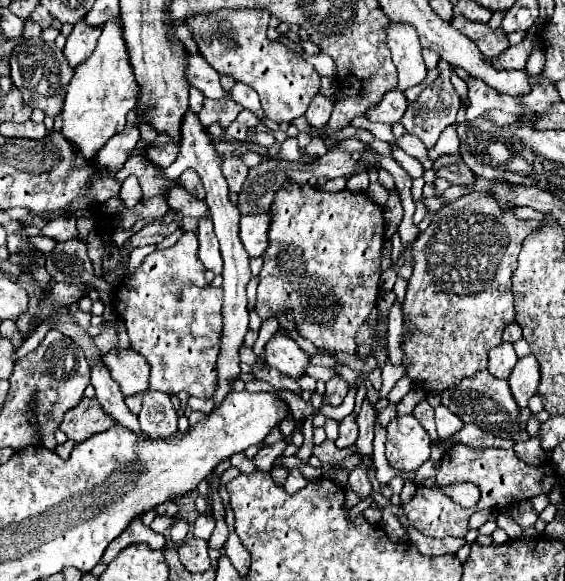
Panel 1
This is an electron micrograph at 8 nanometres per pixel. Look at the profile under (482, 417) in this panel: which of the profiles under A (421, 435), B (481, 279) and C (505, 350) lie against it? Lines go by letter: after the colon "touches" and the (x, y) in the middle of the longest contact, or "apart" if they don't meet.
A: apart
B: touches (462, 379)
C: touches (494, 376)

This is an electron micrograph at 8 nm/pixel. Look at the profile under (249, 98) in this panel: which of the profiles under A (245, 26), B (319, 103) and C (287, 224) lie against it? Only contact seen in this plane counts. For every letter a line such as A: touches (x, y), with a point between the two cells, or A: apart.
A: touches (256, 93)
B: apart
C: apart

